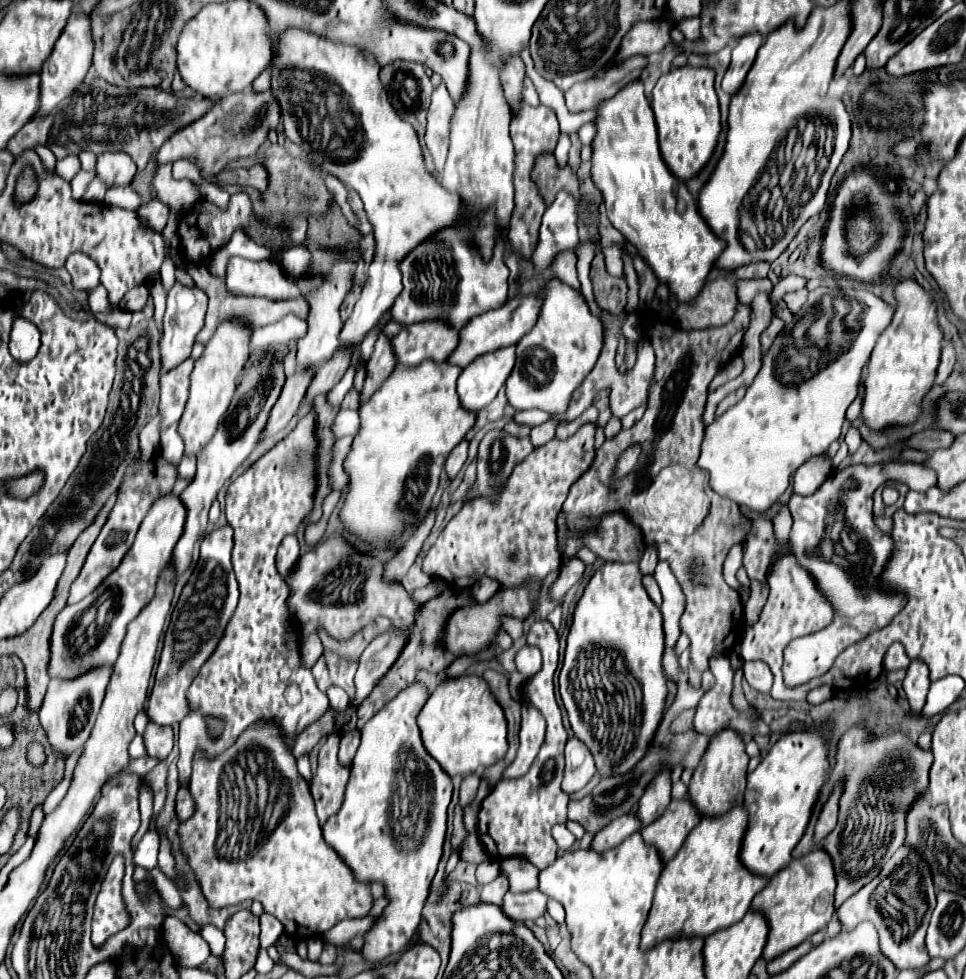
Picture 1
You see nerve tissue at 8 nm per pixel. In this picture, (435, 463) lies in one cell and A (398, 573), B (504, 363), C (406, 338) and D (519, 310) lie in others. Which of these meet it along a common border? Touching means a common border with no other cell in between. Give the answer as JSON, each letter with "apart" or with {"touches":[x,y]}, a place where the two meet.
{"A":{"touches":[420,525]},"B":{"touches":[458,395]},"C":{"touches":[421,362]},"D":{"touches":[453,364]}}

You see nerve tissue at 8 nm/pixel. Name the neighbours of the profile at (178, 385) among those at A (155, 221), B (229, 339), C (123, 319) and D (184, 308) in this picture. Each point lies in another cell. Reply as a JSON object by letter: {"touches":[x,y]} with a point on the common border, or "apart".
{"A":"apart","B":{"touches":[188,391]},"C":"apart","D":{"touches":[175,366]}}

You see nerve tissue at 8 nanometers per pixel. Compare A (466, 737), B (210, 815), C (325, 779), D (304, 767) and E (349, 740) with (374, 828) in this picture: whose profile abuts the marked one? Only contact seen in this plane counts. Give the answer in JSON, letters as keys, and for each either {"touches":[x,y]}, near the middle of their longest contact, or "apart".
{"A":{"touches":[424,745]},"B":{"touches":[342,859]},"C":{"touches":[342,799]},"D":"apart","E":{"touches":[357,748]}}

